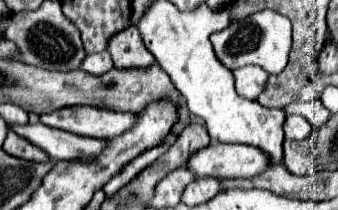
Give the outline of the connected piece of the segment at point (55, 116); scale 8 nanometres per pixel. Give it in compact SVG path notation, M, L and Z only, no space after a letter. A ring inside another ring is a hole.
M87 105L59 109L41 115L41 123L85 137L119 137L137 123L137 113L115 113L113 109L95 109Z

